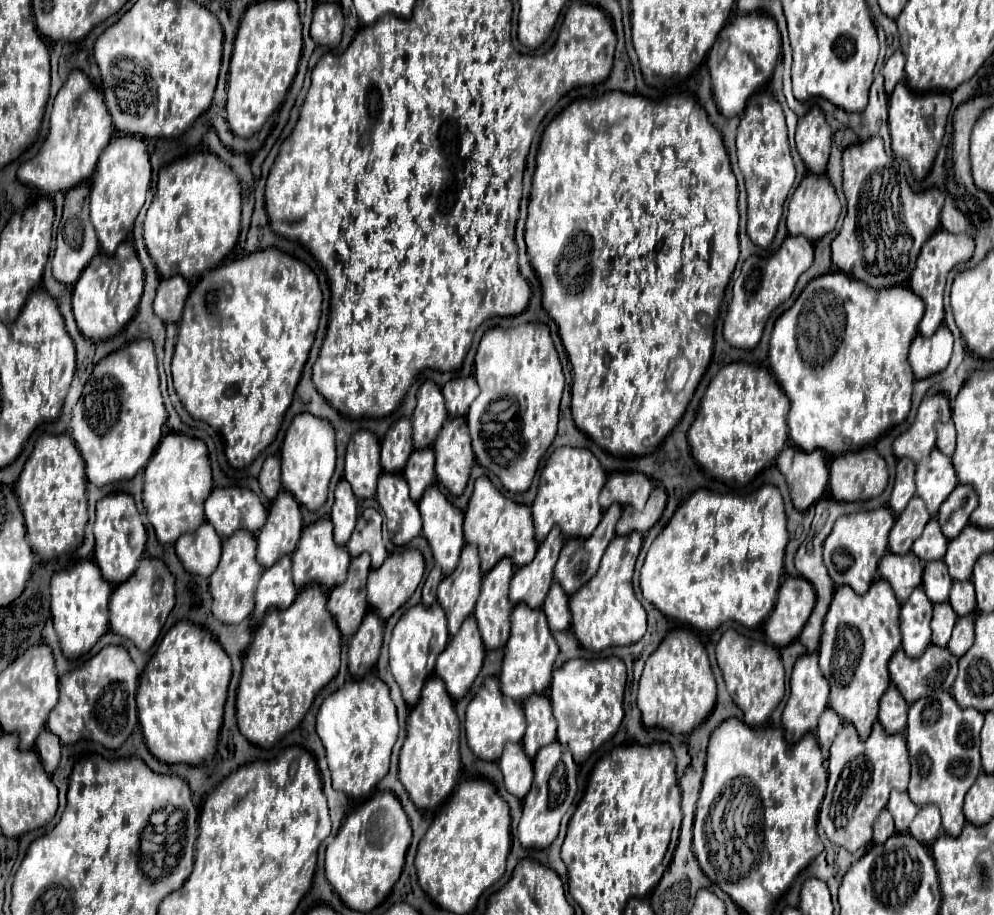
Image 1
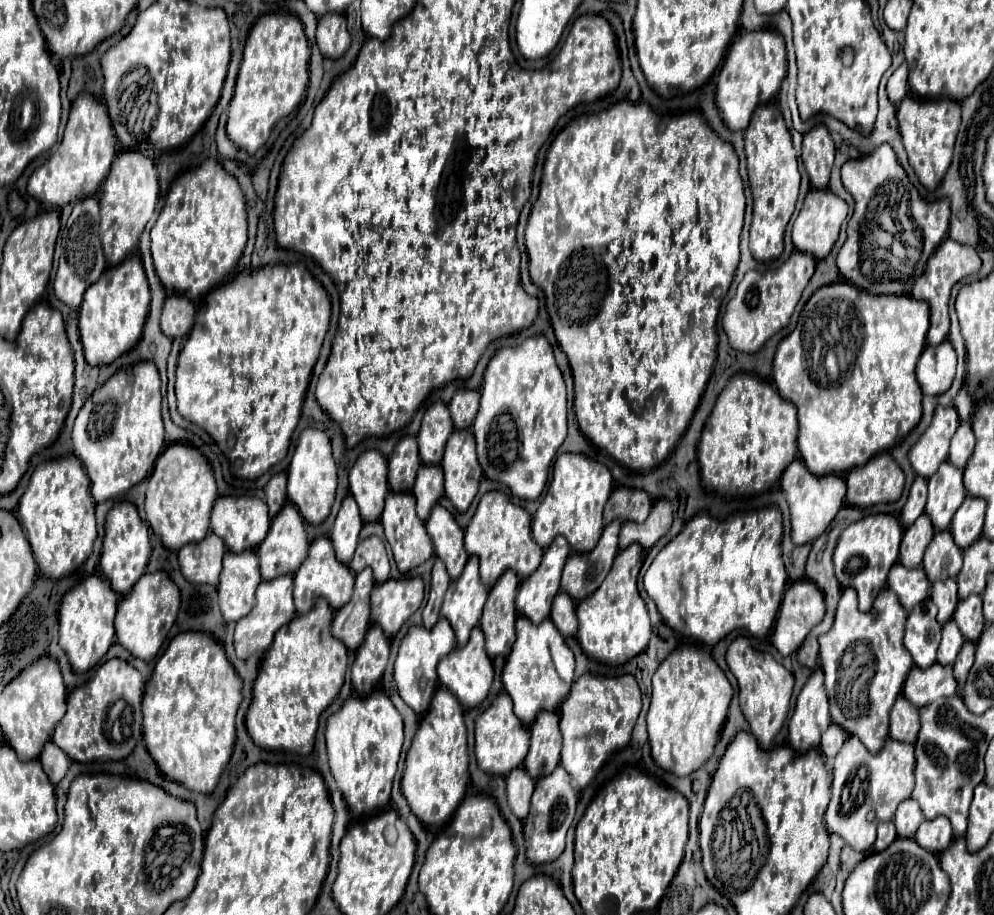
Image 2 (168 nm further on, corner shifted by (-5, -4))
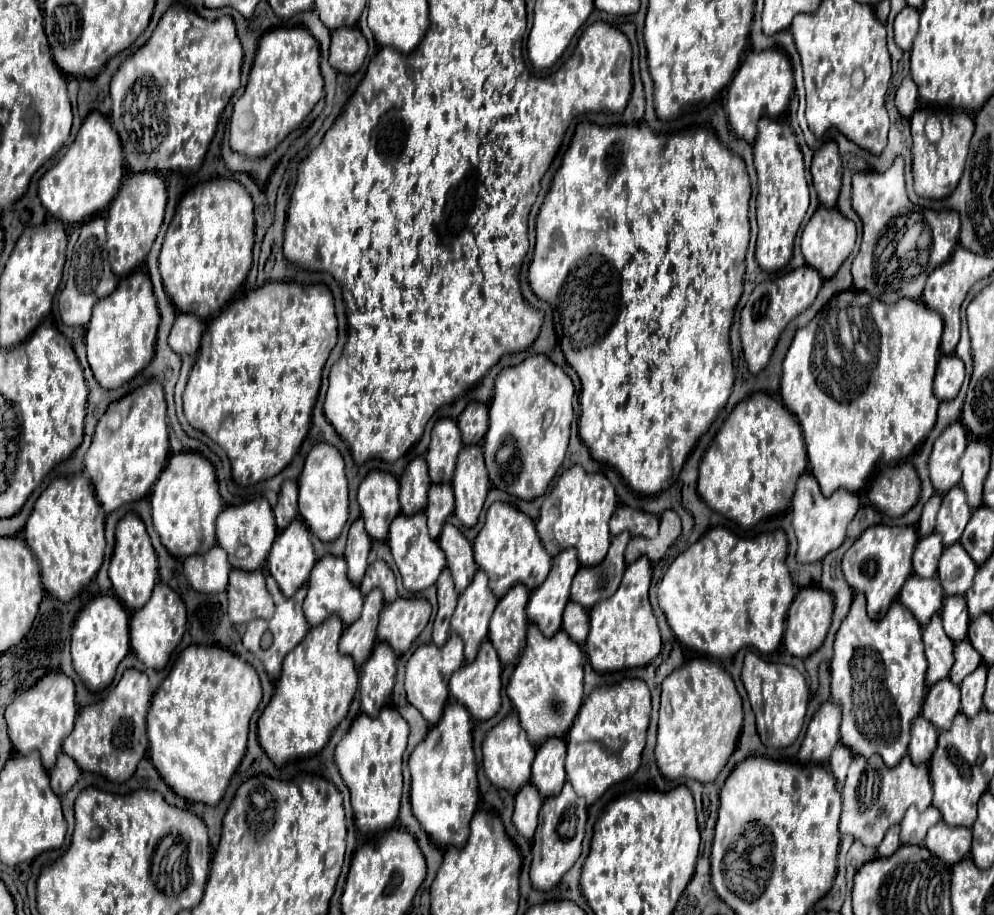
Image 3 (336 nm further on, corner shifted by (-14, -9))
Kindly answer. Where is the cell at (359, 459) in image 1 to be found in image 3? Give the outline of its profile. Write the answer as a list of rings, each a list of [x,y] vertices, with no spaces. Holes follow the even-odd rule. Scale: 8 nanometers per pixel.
[[[370,471],[358,489],[358,503],[372,539],[386,539],[392,519],[400,513],[398,479],[386,471]]]

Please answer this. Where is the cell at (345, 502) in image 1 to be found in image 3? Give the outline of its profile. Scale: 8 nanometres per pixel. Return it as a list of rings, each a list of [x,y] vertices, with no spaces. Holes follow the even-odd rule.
[[[360,517],[350,525],[346,553],[344,553],[344,559],[348,563],[348,579],[354,585],[360,585],[360,579],[366,571],[366,565],[368,565],[366,557],[368,557],[370,545],[372,545],[372,539],[364,529],[364,519]]]

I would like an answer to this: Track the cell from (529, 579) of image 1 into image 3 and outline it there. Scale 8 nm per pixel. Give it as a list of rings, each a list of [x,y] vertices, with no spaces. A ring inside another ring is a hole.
[[[568,547],[560,551],[552,561],[548,579],[536,591],[532,591],[526,613],[530,623],[538,625],[546,637],[552,637],[562,629],[562,613],[570,599],[570,583],[578,567],[580,563],[576,549]]]

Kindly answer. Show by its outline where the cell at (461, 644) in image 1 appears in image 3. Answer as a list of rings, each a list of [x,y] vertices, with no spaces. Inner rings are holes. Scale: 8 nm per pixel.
[[[486,639],[480,645],[476,659],[472,663],[464,663],[464,667],[460,667],[460,671],[456,671],[456,675],[452,675],[452,683],[448,683],[450,695],[458,703],[464,703],[464,707],[470,711],[470,715],[474,719],[478,719],[478,721],[490,719],[500,709],[500,689],[502,689],[500,673],[502,673],[500,659],[498,659],[492,643]]]

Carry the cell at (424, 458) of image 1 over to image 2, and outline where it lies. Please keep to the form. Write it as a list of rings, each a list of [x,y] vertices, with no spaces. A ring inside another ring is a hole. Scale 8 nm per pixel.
[[[421,466],[413,496],[417,498],[417,516],[425,522],[431,514],[431,508],[443,496],[443,470],[439,466]]]

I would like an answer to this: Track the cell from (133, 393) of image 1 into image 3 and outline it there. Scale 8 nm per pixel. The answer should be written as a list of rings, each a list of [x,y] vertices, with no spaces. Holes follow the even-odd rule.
[[[156,379],[148,381],[134,393],[112,401],[100,417],[90,449],[84,457],[84,469],[94,485],[96,499],[106,513],[112,513],[124,503],[138,501],[150,493],[170,457],[166,399]]]

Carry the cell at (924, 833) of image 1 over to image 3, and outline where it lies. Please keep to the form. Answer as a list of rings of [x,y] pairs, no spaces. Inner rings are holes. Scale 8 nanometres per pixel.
[[[936,823],[926,835],[926,849],[932,851],[946,865],[954,865],[970,853],[972,831],[966,827],[950,827],[946,823]]]

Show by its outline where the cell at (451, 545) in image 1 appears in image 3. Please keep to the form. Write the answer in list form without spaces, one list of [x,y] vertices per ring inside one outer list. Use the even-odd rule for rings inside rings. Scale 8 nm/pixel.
[[[452,523],[444,525],[444,529],[438,537],[438,543],[440,543],[442,551],[446,553],[448,569],[452,571],[456,591],[462,593],[468,587],[468,583],[472,581],[474,573],[478,571],[474,557],[472,557],[472,545]]]

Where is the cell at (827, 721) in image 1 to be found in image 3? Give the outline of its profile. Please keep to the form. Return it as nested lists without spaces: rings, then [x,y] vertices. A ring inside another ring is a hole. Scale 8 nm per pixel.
[[[838,743],[834,747],[834,751],[830,755],[830,771],[836,777],[838,785],[844,783],[844,777],[846,777],[846,771],[848,771],[848,765],[852,763],[852,759],[854,759],[854,753],[844,743]]]

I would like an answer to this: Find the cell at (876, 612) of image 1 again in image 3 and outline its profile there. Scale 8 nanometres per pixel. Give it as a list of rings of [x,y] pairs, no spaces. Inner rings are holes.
[[[854,595],[848,619],[840,625],[830,661],[832,699],[842,707],[840,741],[856,755],[878,753],[888,767],[900,763],[910,739],[910,723],[920,715],[926,695],[926,659],[920,623],[900,603],[894,601],[884,619],[872,621],[866,615],[864,595]]]

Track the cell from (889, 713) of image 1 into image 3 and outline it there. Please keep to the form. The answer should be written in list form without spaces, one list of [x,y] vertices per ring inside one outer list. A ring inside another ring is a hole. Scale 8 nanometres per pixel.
[[[918,715],[912,721],[912,731],[910,731],[910,743],[908,743],[908,755],[914,763],[926,763],[930,761],[934,749],[936,749],[936,739],[938,739],[938,729]]]

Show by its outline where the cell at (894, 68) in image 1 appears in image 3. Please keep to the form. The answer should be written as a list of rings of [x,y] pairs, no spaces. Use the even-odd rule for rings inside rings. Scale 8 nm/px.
[[[906,77],[896,91],[896,107],[904,117],[910,117],[918,107],[918,87],[912,77]]]

